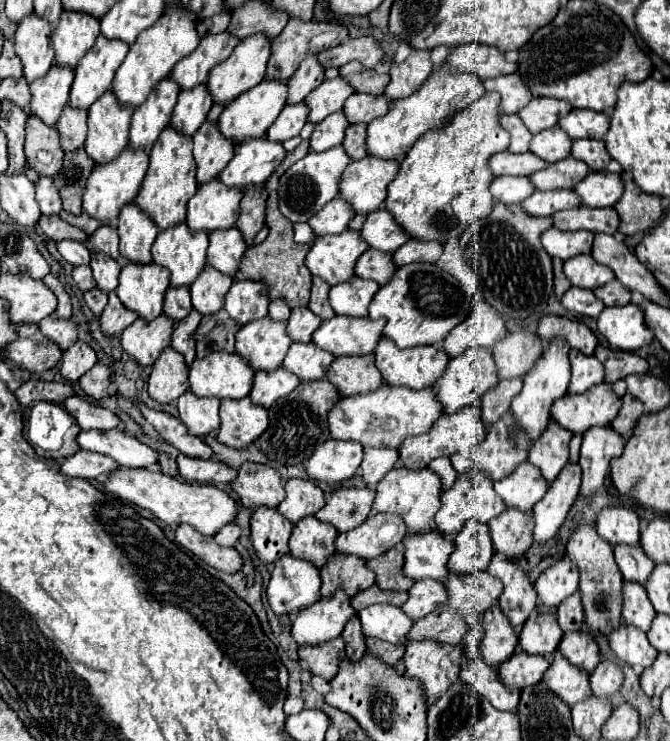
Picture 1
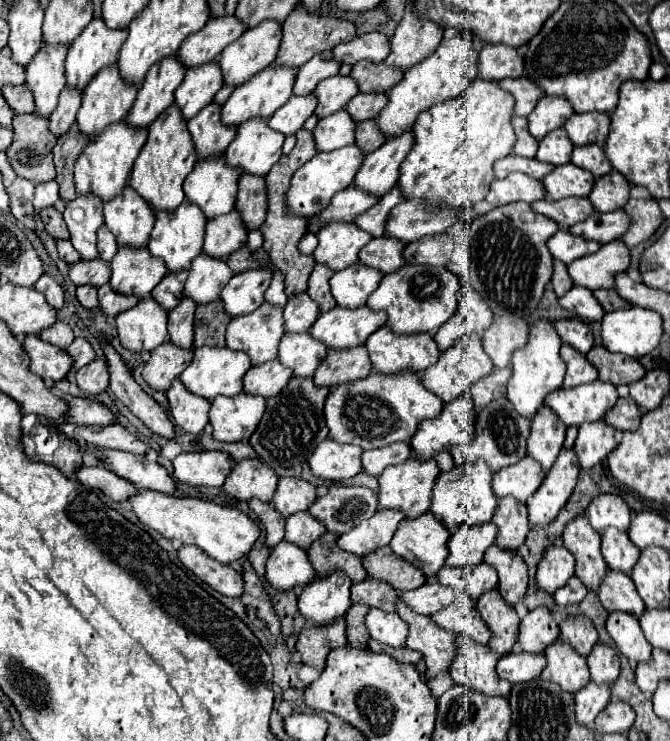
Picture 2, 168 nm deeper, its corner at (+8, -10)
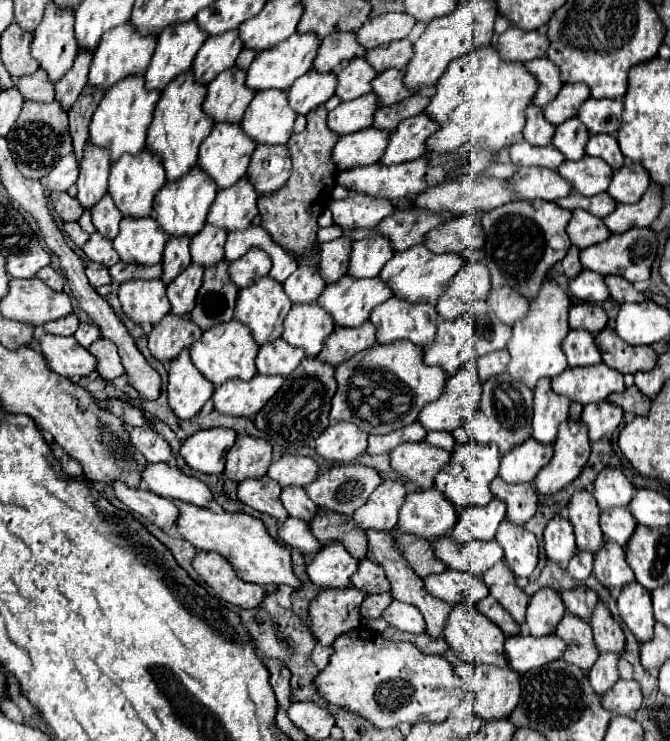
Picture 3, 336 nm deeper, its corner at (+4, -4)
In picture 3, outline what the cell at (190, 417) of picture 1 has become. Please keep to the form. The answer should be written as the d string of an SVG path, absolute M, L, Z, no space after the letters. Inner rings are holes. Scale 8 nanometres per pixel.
M189 350L179 354L173 362L169 362L169 406L175 416L181 420L189 420L197 416L203 404L213 396L215 388L211 382L201 378L201 372L193 366L189 358Z

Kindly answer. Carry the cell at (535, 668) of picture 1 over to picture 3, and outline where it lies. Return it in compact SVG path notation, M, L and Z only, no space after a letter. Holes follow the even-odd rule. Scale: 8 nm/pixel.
M517 634L505 640L505 660L519 674L525 674L531 668L539 668L543 664L559 660L563 650L565 642L561 642L561 638L553 634L549 638L533 638Z

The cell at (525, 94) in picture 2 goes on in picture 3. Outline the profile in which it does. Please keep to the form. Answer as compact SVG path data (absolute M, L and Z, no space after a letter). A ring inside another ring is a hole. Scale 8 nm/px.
M537 58L533 62L525 62L525 68L535 76L535 80L539 82L539 88L535 92L535 98L531 104L545 108L561 90L561 80L559 80L559 70L557 66L553 66L553 62L549 58Z

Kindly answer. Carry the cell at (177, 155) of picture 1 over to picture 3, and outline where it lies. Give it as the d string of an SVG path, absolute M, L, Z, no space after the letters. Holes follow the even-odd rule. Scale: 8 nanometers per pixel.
M183 74L177 78L177 82L171 82L161 94L157 108L155 108L155 118L147 130L147 150L155 156L161 158L161 164L167 174L167 182L175 182L177 178L189 174L189 170L197 162L197 150L201 142L209 136L213 128L213 120L207 120L207 114L201 110L201 102L205 98L205 90L201 86L193 86L189 82L189 74Z

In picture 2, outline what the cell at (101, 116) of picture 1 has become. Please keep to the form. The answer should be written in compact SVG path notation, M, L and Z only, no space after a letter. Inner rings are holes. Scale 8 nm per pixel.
M111 64L109 68L103 68L101 72L97 72L97 76L93 76L93 80L85 86L85 90L81 94L81 108L77 112L79 130L83 134L87 134L89 140L93 140L97 134L103 132L103 128L107 124L123 120L127 116L129 108L133 106L137 90L139 90L139 86L129 88L129 84L125 84L125 80L121 80L121 76L117 76L117 64Z

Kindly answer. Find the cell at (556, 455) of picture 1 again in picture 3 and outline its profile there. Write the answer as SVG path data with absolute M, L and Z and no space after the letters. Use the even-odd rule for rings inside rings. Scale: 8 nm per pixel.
M551 380L537 382L533 408L533 438L545 446L553 446L559 434L559 424L569 418L569 400L551 390Z

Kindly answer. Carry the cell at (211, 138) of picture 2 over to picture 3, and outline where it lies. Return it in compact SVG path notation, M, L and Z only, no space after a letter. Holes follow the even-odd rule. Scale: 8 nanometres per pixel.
M237 66L219 74L209 86L203 102L203 112L215 122L235 122L239 124L249 102L255 94L245 90L245 72Z

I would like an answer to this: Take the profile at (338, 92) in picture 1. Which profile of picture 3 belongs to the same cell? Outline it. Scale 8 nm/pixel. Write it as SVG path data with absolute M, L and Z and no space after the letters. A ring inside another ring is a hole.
M355 58L349 62L347 68L337 72L337 88L335 96L341 98L341 102L353 100L357 96L363 96L371 92L371 80L377 76L377 72L365 62L365 58Z

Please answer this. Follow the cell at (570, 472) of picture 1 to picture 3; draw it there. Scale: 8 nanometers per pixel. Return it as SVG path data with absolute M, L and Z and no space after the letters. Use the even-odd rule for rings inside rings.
M563 422L553 444L555 454L535 478L535 490L541 496L553 496L571 484L589 460L589 438L583 422Z

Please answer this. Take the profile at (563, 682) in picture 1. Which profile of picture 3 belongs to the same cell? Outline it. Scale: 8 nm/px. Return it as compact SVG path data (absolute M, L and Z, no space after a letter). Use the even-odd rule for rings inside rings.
M567 614L559 622L555 636L567 642L567 648L563 652L563 660L567 664L579 666L583 672L589 672L593 668L599 654L593 646L591 626L587 622L581 622L581 618L573 618L571 614Z

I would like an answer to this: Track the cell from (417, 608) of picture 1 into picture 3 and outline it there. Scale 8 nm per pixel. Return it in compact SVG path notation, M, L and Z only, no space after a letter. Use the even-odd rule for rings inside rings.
M445 570L443 574L437 574L437 576L427 576L423 580L425 584L425 590L455 606L459 602L463 602L465 598L473 598L473 600L481 600L489 594L485 582L473 574L465 574L465 572L457 572L457 570Z

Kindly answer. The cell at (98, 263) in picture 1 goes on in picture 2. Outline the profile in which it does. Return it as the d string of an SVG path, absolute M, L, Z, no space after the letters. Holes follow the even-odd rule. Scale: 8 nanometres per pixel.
M77 196L63 212L71 242L83 260L97 258L97 230L103 224L103 204L97 196Z

